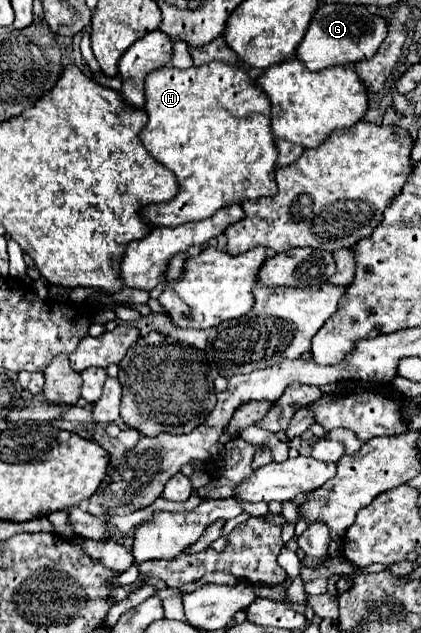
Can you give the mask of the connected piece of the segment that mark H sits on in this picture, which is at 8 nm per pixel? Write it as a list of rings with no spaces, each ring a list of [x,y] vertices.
[[[211,62],[207,68],[161,68],[151,72],[145,80],[145,112],[149,122],[139,132],[139,140],[147,152],[167,166],[179,184],[179,192],[173,200],[163,204],[147,204],[139,210],[143,220],[157,226],[179,226],[213,216],[217,210],[229,204],[241,204],[251,198],[275,196],[275,136],[271,132],[271,108],[265,94],[255,88],[253,80],[243,68],[227,66],[223,62]]]

